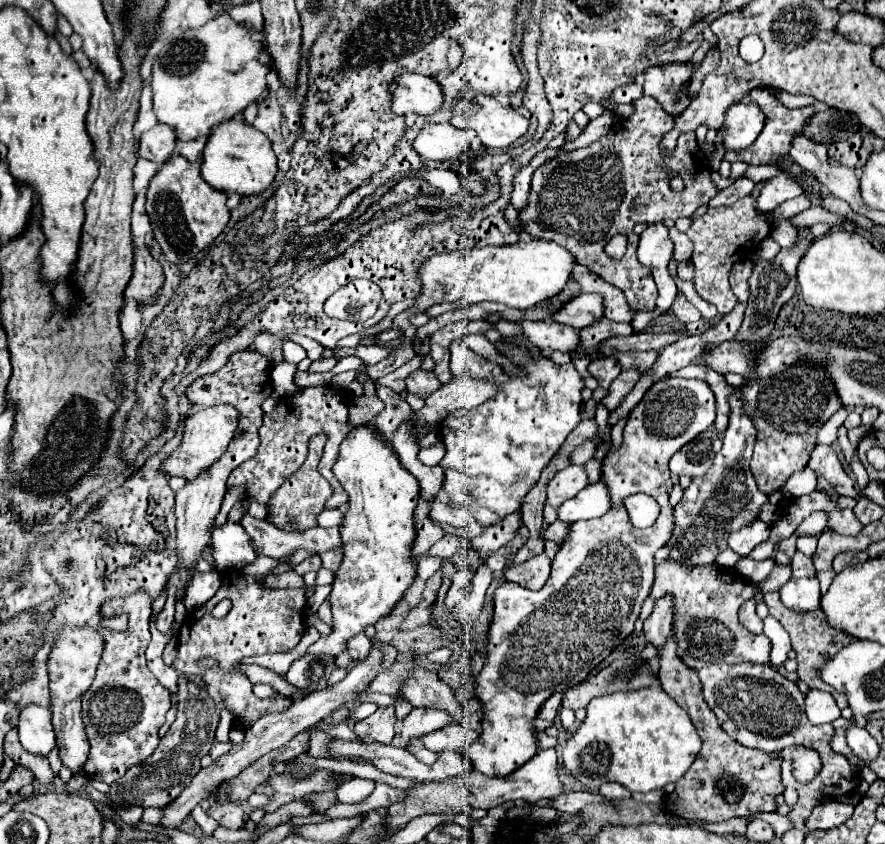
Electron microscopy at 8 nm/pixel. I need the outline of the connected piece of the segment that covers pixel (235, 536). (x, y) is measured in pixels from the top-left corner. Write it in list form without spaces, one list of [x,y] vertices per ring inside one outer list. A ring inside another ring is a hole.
[[[226,522],[222,528],[212,530],[212,556],[216,570],[242,570],[248,564],[254,564],[260,556],[248,540],[248,534],[240,524]]]

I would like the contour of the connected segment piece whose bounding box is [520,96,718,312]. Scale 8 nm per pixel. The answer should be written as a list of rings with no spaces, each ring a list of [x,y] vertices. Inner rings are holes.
[[[642,96],[634,106],[636,112],[628,120],[618,120],[598,142],[564,152],[534,172],[528,206],[520,212],[520,222],[526,232],[568,248],[576,256],[578,264],[618,286],[626,294],[632,310],[640,312],[654,310],[658,292],[650,270],[636,258],[640,236],[634,234],[634,226],[688,218],[698,206],[706,206],[718,190],[710,178],[708,160],[702,156],[694,132],[686,132],[678,138],[672,156],[668,156],[668,164],[660,170],[658,142],[664,132],[672,130],[674,120],[664,114],[664,108],[660,108],[660,104],[650,96]],[[648,174],[658,174],[660,178],[634,178]],[[668,174],[682,176],[682,192],[674,192],[670,188],[666,180]],[[616,234],[624,234],[628,238],[628,250],[620,260],[604,252],[604,246]]]

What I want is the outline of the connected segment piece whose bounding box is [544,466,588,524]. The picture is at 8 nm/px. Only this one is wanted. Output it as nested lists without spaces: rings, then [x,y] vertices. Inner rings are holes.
[[[572,466],[560,470],[548,484],[548,498],[544,506],[544,520],[552,524],[556,520],[556,510],[568,498],[574,498],[582,488],[588,486],[588,474],[584,466]]]

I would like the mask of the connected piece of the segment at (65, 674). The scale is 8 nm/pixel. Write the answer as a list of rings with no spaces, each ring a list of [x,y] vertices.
[[[64,628],[62,638],[56,642],[50,660],[48,660],[48,672],[50,672],[50,694],[52,694],[52,724],[56,730],[56,744],[60,760],[66,768],[72,770],[72,774],[78,774],[82,764],[88,760],[88,738],[84,732],[84,724],[80,718],[80,698],[90,688],[96,666],[100,662],[100,654],[104,650],[102,636],[92,632],[92,628]]]

